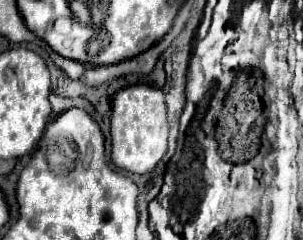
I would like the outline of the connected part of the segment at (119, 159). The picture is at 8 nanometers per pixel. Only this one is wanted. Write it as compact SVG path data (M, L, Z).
M135 84L119 90L111 104L111 162L133 174L151 172L167 150L167 108L165 94L149 84Z

